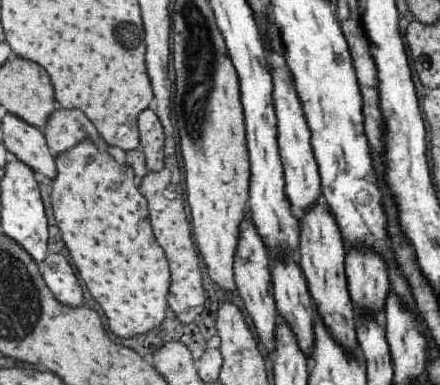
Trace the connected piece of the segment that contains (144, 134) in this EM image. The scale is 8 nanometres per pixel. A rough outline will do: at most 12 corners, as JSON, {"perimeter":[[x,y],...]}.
{"perimeter":[[148,108],[138,113],[138,148],[146,169],[162,169],[162,127]]}

